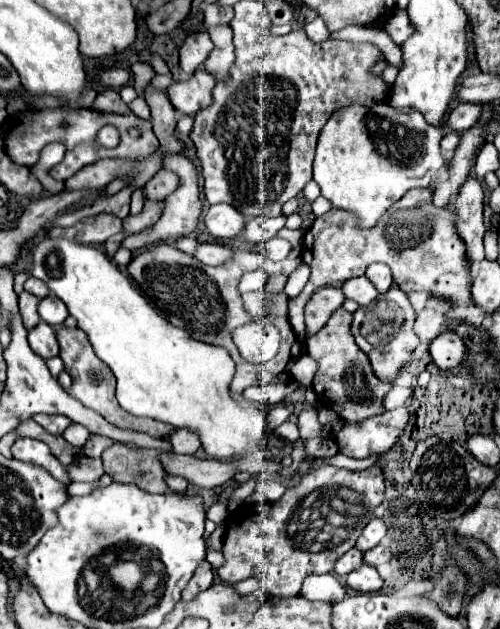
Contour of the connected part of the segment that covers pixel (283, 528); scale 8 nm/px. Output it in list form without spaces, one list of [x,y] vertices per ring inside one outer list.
[[[304,458],[298,466],[302,476],[296,484],[288,486],[284,496],[276,502],[264,504],[242,504],[226,518],[224,534],[224,564],[218,568],[218,576],[226,584],[236,584],[246,578],[256,578],[274,596],[298,596],[302,582],[308,574],[326,574],[334,570],[334,562],[354,548],[362,528],[374,518],[376,506],[384,500],[384,474],[380,466],[370,466],[362,472],[352,472],[324,464],[312,468],[312,460]]]

